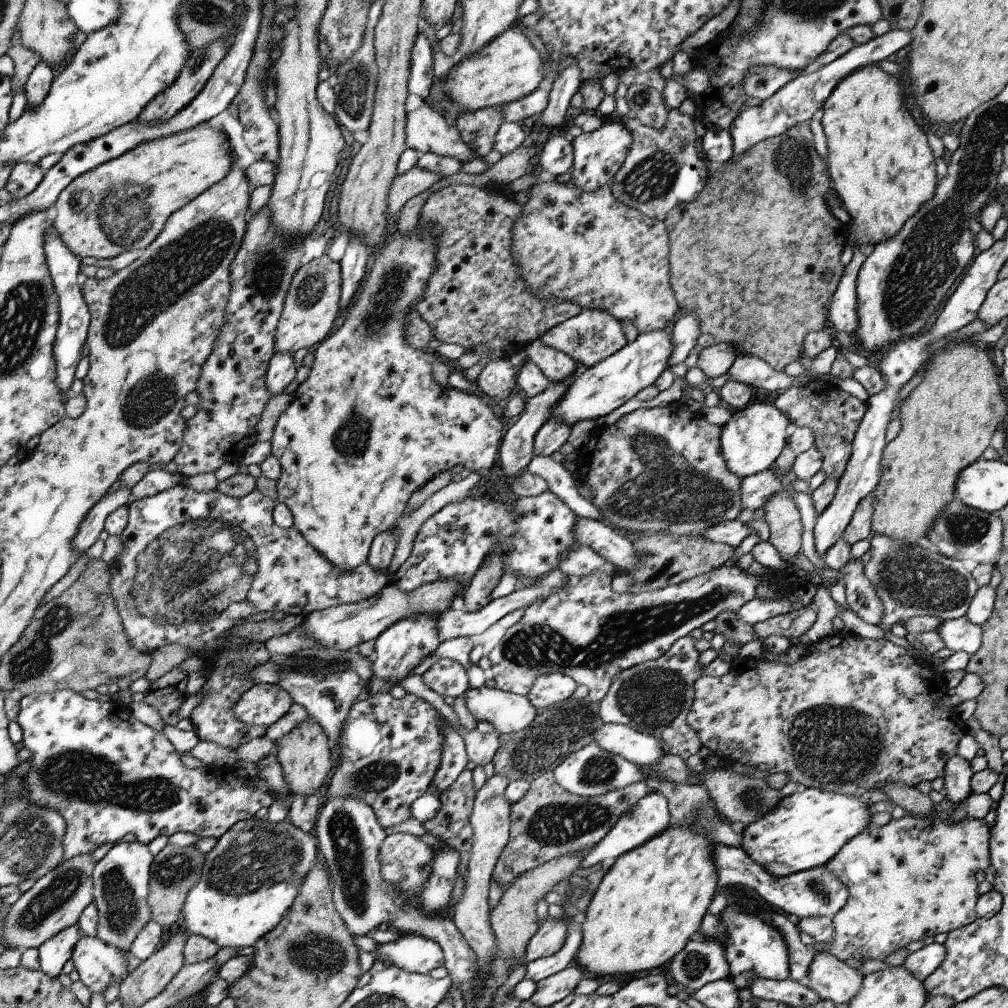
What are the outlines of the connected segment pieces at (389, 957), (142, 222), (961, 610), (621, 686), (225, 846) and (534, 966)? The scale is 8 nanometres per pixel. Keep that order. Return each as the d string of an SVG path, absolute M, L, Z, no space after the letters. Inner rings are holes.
M401 934L395 942L379 944L373 953L375 961L380 959L404 970L427 975L445 963L440 945L417 934Z
M208 121L200 123L190 130L183 130L182 132L171 134L165 137L160 137L151 141L146 141L135 146L132 150L125 152L122 156L118 158L109 160L104 164L98 165L92 170L86 171L84 174L75 178L59 195L56 202L52 208L53 212L53 222L54 227L60 233L62 240L69 246L69 249L79 257L92 256L92 258L97 258L102 260L102 258L114 258L123 252L129 250L140 250L145 249L161 234L164 230L165 224L172 217L174 212L180 211L182 207L185 207L191 200L200 196L204 191L208 191L213 184L220 183L226 175L229 174L230 169L233 166L233 156L231 155L230 141L226 133L224 133L221 126L218 128L211 126Z
M873 533L870 540L870 558L863 564L863 573L870 579L870 582L873 584L874 590L876 590L876 594L878 598L881 600L883 604L883 613L880 619L880 622L877 624L882 630L891 630L894 624L899 624L900 620L908 620L910 617L922 616L922 615L930 615L931 617L939 618L940 621L945 621L948 619L957 619L958 617L964 617L967 613L970 601L974 598L976 591L980 588L978 583L974 580L972 573L969 572L965 567L962 561L948 558L940 553L931 552L929 549L920 547L920 545L912 546L911 544L906 543L905 546L901 543L901 540L890 538L889 536Z
M686 635L655 661L646 661L620 671L606 696L599 702L599 715L603 722L622 723L655 736L662 740L668 754L678 755L684 760L696 753L704 753L697 732L687 723L687 714L695 697L695 682L704 675L719 677L728 674L731 663L718 656L709 665L700 666L700 652L696 643Z
M259 819L241 820L232 826L216 841L216 846L205 854L205 861L198 882L187 892L181 922L192 935L200 935L213 940L220 947L253 946L258 939L268 934L285 918L293 906L294 900L304 886L306 875L310 872L312 862L318 856L314 834L302 832L293 823Z
M576 918L569 919L569 931L564 946L553 955L540 957L526 964L525 978L538 982L570 967L575 960L582 942L581 923Z

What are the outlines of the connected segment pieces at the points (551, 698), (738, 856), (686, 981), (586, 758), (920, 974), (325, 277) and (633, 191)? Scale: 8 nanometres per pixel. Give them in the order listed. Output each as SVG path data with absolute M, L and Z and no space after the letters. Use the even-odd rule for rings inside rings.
M560 673L538 675L527 697L535 709L546 708L572 697L577 685L577 682L568 675Z
M716 843L715 849L715 865L717 872L718 891L725 887L744 886L750 888L754 892L758 892L758 896L772 904L776 908L782 908L788 916L798 916L798 918L806 917L830 917L833 916L847 903L849 892L841 883L841 880L833 872L827 871L827 866L817 866L809 868L790 876L775 877L765 871L759 864L756 864L742 847L731 847L722 843Z
M691 938L670 962L671 982L683 987L689 993L696 992L705 984L718 979L729 978L729 964L723 944L716 939L697 940Z
M592 742L560 762L553 770L553 775L557 783L571 793L593 797L606 794L610 792L610 789L623 789L639 780L645 780L649 784L650 780L643 776L639 768L640 766L636 766L620 755L603 751L596 743Z
M930 943L921 949L910 953L903 967L921 983L938 968L946 956L946 947L942 943Z
M327 252L322 257L302 266L301 270L294 275L293 284L285 298L284 312L277 324L275 354L294 355L302 348L312 350L314 344L320 344L331 333L332 324L338 316L341 282L341 264L332 262Z
M669 109L664 126L649 127L638 119L624 119L623 123L632 133L633 143L630 145L625 161L620 170L610 180L612 194L616 200L637 208L643 215L663 221L677 204L693 201L706 186L709 174L709 163L700 153L699 140L694 131L695 117L683 115L676 109Z

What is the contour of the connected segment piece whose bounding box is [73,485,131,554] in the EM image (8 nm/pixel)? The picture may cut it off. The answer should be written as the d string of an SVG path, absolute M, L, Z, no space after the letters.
M123 485L114 494L110 494L102 498L80 526L76 538L73 540L73 547L78 553L84 554L100 536L100 532L105 529L106 517L114 512L120 505L128 505L131 501L129 494L131 493Z

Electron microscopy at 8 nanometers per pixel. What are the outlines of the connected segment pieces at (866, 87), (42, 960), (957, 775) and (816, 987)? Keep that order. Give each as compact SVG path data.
M879 64L868 65L842 79L820 110L828 146L825 159L832 191L839 197L841 208L850 216L845 227L859 249L868 245L875 247L890 240L925 202L934 198L939 183L928 138L918 128L910 112L902 110L900 89L896 75L882 71Z
M73 924L41 944L38 948L39 970L54 978L60 976L64 964L72 958L75 944L81 935L81 928Z
M958 754L948 759L944 773L943 793L953 805L957 805L971 792L971 776L974 774L970 766L970 761L964 760Z
M813 951L813 961L809 966L808 978L806 983L808 986L819 994L819 998L823 1000L832 1000L834 1004L846 1004L852 1000L852 997L860 990L863 977L858 974L856 969L848 966L846 962L841 961L834 955L826 951Z

